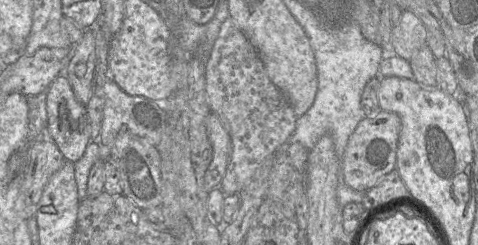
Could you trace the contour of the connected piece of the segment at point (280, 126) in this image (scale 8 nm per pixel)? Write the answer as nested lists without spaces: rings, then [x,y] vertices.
[[[231,17],[221,24],[204,73],[207,105],[220,118],[232,143],[230,161],[219,187],[225,195],[238,194],[263,162],[289,140],[298,117],[269,79],[257,49]]]

